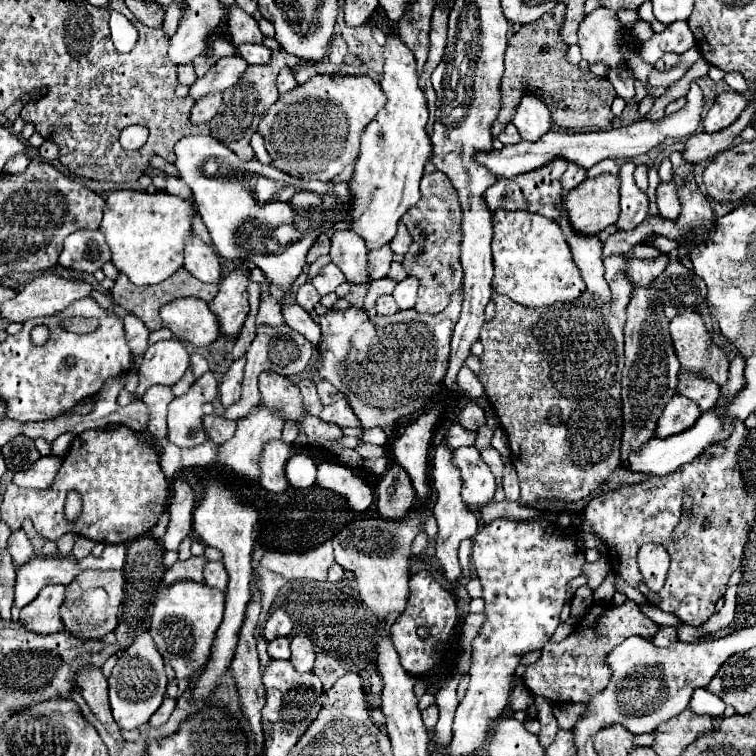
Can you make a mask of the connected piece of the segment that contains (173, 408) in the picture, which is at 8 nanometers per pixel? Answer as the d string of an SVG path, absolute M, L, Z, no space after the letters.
M205 373L197 379L191 389L175 397L169 403L169 433L167 439L177 447L197 447L207 443L207 433L203 427L203 405L211 403L217 395L217 381L213 373Z

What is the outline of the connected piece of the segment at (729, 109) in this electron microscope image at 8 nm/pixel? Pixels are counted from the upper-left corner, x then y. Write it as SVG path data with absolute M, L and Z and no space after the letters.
M735 91L719 93L713 107L709 109L707 117L703 119L705 131L715 133L715 131L729 127L733 121L737 121L737 117L743 113L745 107L747 107L747 99L743 95L739 95Z

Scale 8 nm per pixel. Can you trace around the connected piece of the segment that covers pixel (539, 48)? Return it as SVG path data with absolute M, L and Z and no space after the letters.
M561 3L535 23L521 25L521 29L509 39L505 53L505 73L501 79L503 107L493 123L493 137L497 137L505 129L505 125L513 121L513 111L525 93L539 95L543 103L549 107L555 125L563 129L607 129L611 125L611 103L615 99L615 89L607 77L597 77L591 71L583 73L579 65L567 61L567 45L559 35L563 21L565 5Z

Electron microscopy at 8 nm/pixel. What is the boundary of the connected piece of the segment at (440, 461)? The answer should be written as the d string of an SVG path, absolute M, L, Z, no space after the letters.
M441 441L439 447L435 449L433 455L433 487L437 491L437 503L433 507L433 515L437 519L439 525L439 535L437 535L437 559L439 565L445 571L447 581L455 583L461 577L461 567L459 567L459 559L457 559L457 549L459 543L467 537L473 537L477 533L477 517L473 511L469 511L469 507L463 503L461 499L461 473L457 471L457 467L453 465L453 451L447 445L447 441Z

